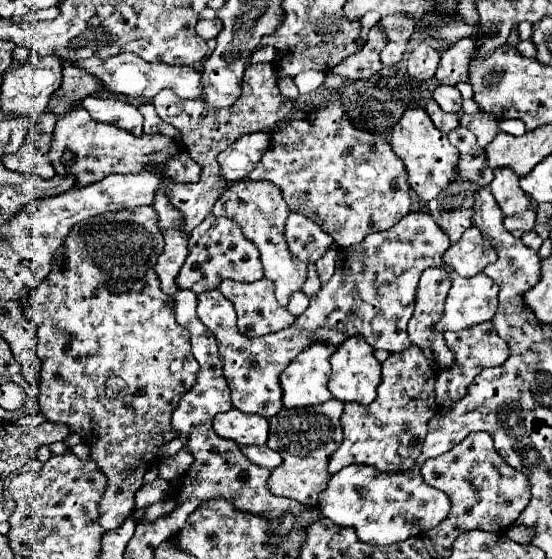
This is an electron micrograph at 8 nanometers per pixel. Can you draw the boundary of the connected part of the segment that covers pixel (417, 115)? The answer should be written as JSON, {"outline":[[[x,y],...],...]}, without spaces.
{"outline":[[[412,105],[406,109],[406,113],[392,131],[390,145],[394,153],[404,161],[408,169],[408,183],[422,201],[434,199],[456,177],[458,151],[454,149],[454,145],[450,145],[448,137],[442,131],[434,129],[434,123],[420,105]]]}

